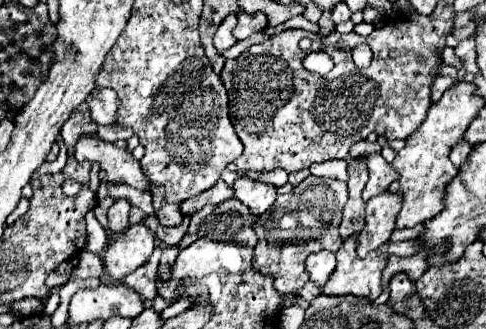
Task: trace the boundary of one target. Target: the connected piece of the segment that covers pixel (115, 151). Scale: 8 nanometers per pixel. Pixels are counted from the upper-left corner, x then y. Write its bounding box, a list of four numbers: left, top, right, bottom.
[73,135,151,191]

